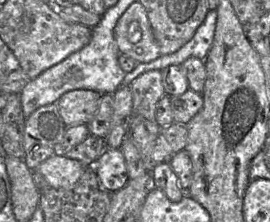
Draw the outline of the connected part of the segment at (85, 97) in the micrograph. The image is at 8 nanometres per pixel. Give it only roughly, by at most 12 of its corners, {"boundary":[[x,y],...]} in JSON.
{"boundary":[[73,90],[56,103],[67,127],[88,125],[101,95]]}

